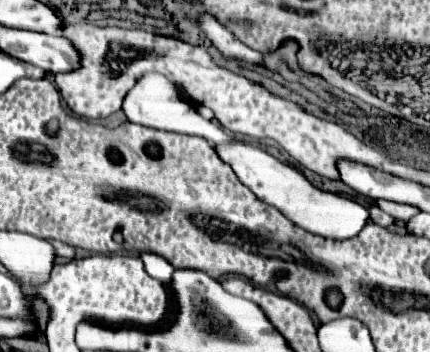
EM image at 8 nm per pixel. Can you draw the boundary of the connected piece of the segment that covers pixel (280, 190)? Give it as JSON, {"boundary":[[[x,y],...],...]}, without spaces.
{"boundary":[[[240,142],[232,146],[218,146],[216,152],[224,162],[232,166],[240,182],[246,184],[262,202],[278,208],[288,220],[292,220],[296,226],[304,228],[306,232],[312,232],[324,238],[346,240],[356,236],[368,220],[368,210],[362,204],[358,204],[352,198],[346,198],[344,194],[334,194],[334,192],[326,192],[312,186],[302,172],[276,160],[268,152],[260,150],[258,146]]]}

